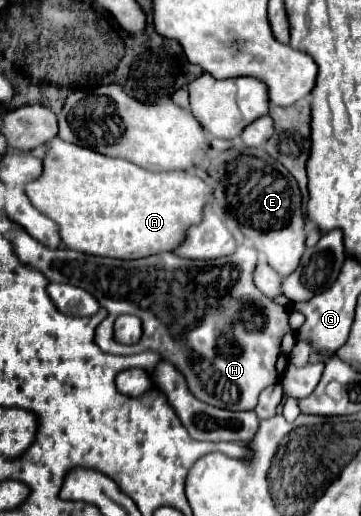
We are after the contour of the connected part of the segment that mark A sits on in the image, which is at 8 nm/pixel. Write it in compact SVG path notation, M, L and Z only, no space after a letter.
M55 137L49 141L45 151L43 173L35 179L35 183L27 183L23 191L35 209L59 225L59 237L69 249L113 259L141 259L155 253L173 251L183 239L185 229L201 221L211 187L195 174L194 169L147 171L125 159L105 157L93 149L85 149Z

